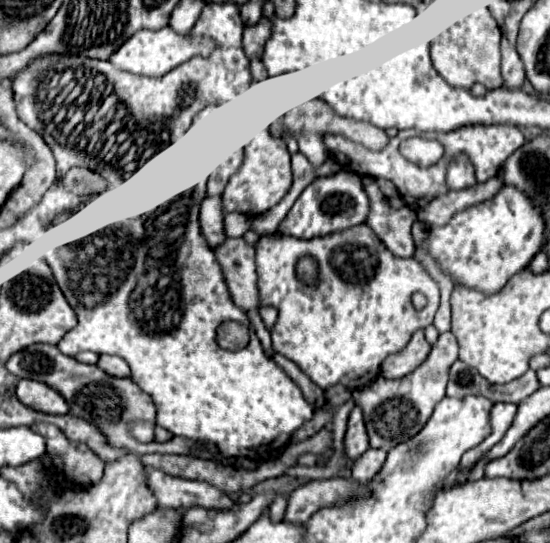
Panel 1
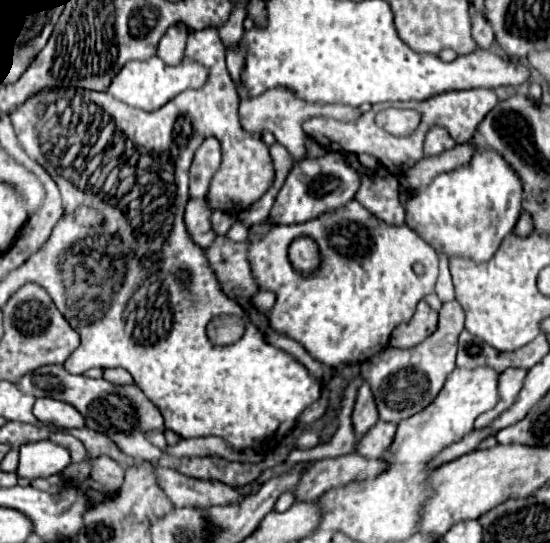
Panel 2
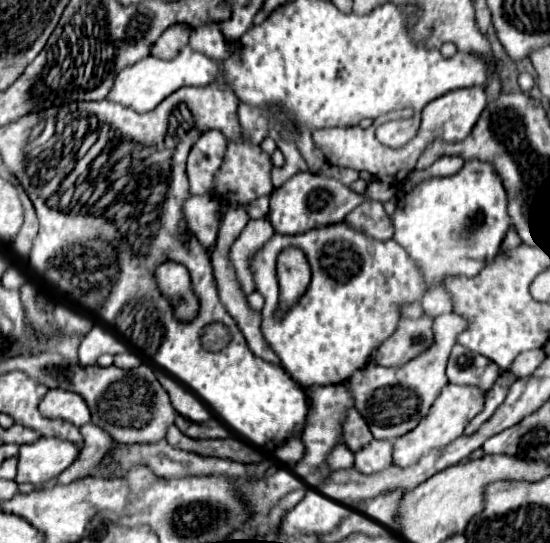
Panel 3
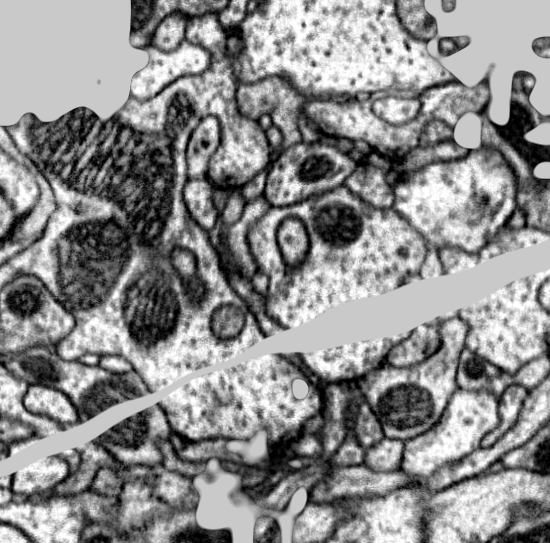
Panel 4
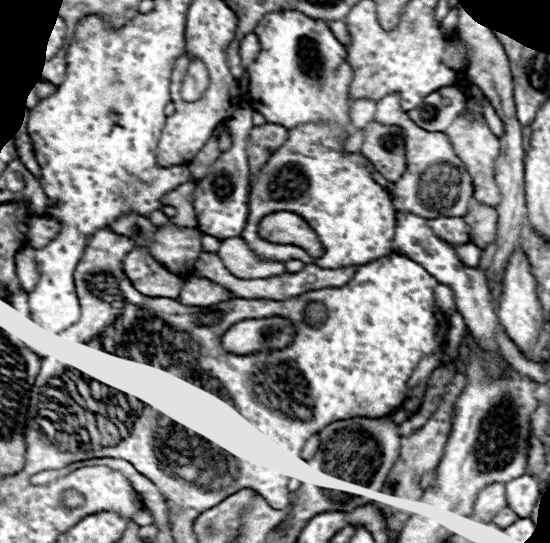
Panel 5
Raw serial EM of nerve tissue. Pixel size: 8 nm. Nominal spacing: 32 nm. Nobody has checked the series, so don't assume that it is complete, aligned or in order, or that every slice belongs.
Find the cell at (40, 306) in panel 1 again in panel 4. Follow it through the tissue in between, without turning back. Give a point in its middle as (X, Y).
(29, 314)

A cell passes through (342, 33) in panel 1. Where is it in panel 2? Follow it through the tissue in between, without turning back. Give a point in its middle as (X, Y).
(329, 52)

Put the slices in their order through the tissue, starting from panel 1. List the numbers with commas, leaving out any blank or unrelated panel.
1, 2, 4, 3, 5

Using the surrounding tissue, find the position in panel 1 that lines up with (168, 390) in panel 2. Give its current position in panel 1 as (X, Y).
(167, 386)

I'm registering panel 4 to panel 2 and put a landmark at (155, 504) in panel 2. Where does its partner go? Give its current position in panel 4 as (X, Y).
(157, 513)

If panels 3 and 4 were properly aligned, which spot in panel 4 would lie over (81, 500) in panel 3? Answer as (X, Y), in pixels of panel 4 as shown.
(78, 512)

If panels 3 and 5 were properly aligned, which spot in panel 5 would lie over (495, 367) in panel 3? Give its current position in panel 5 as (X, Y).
(445, 87)

